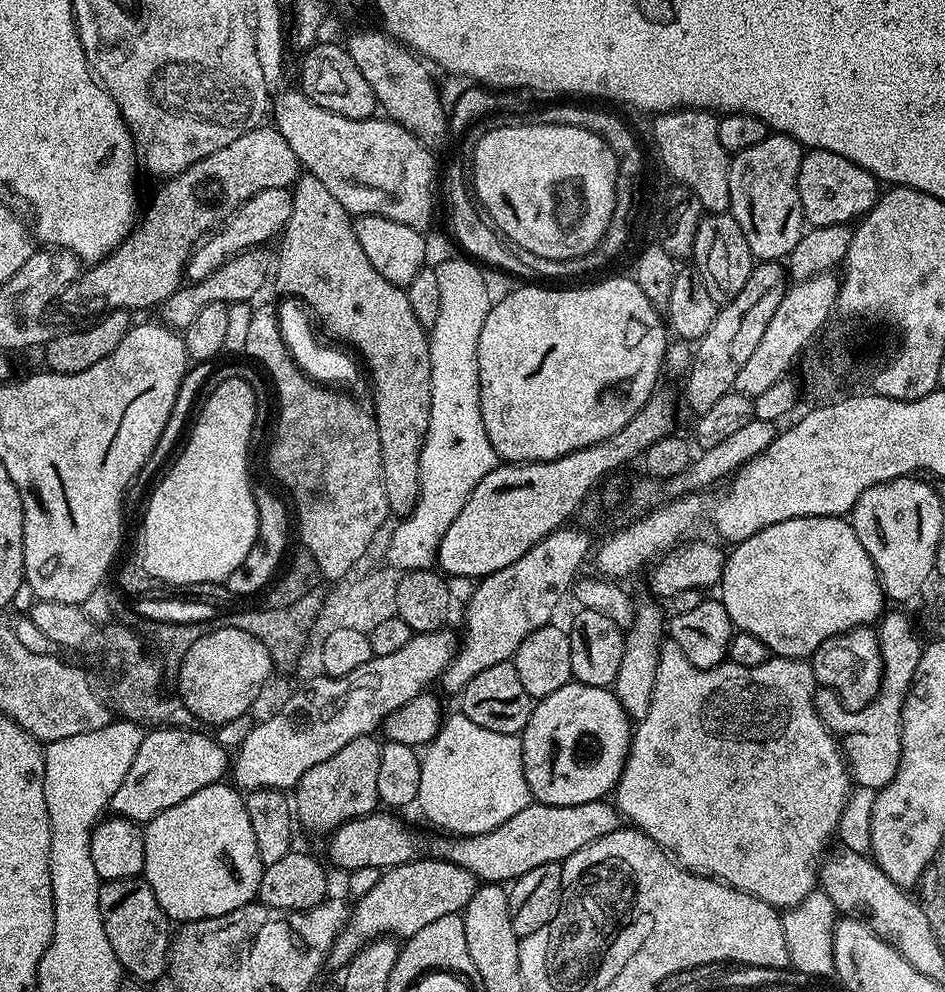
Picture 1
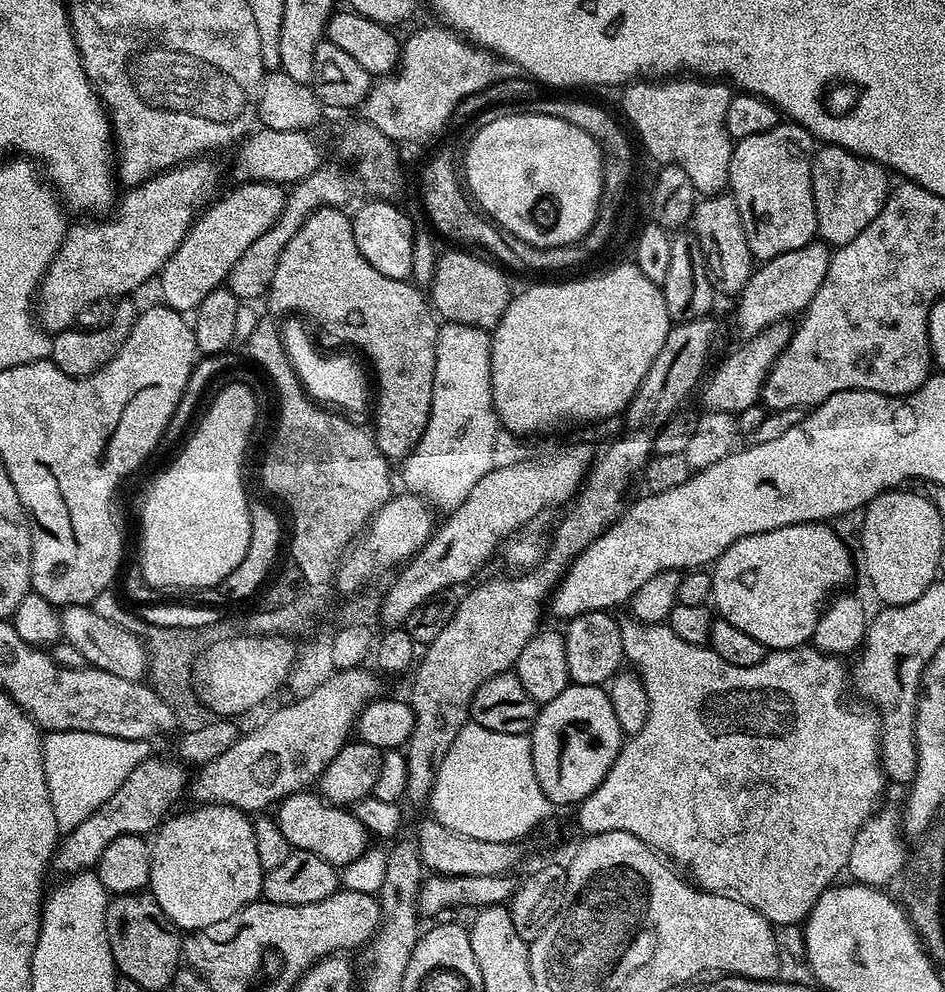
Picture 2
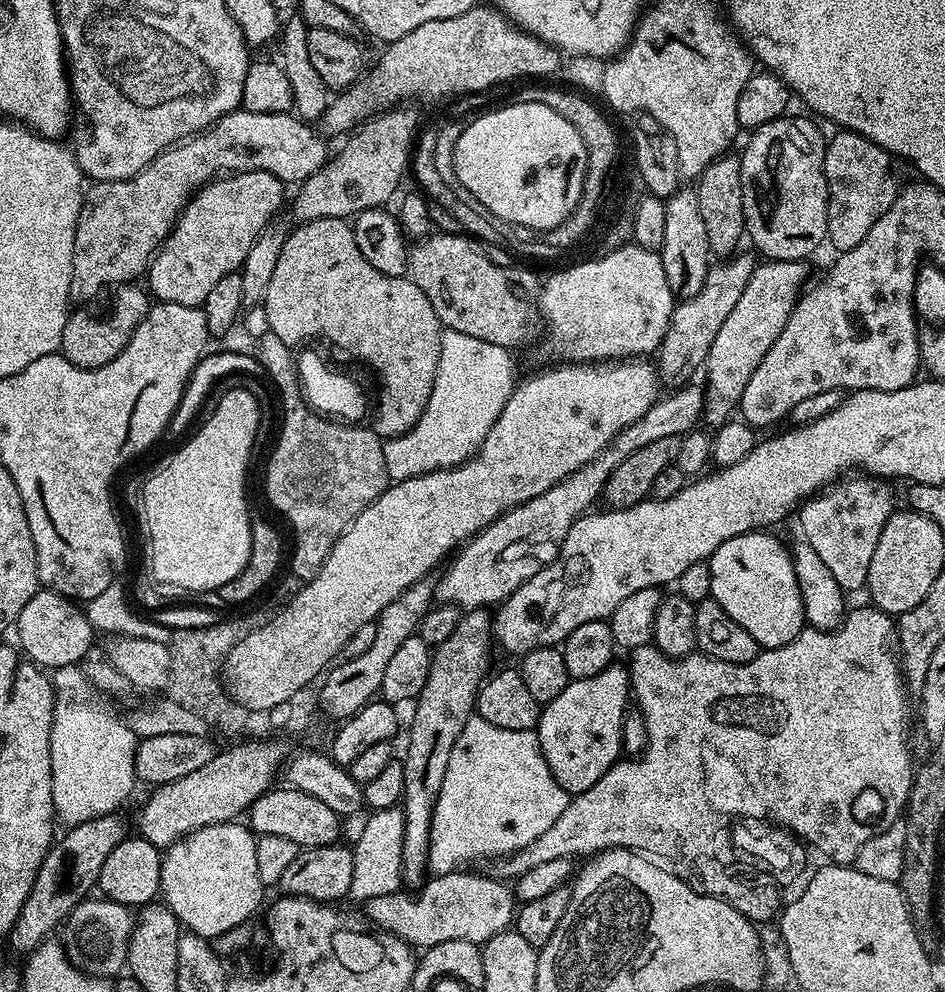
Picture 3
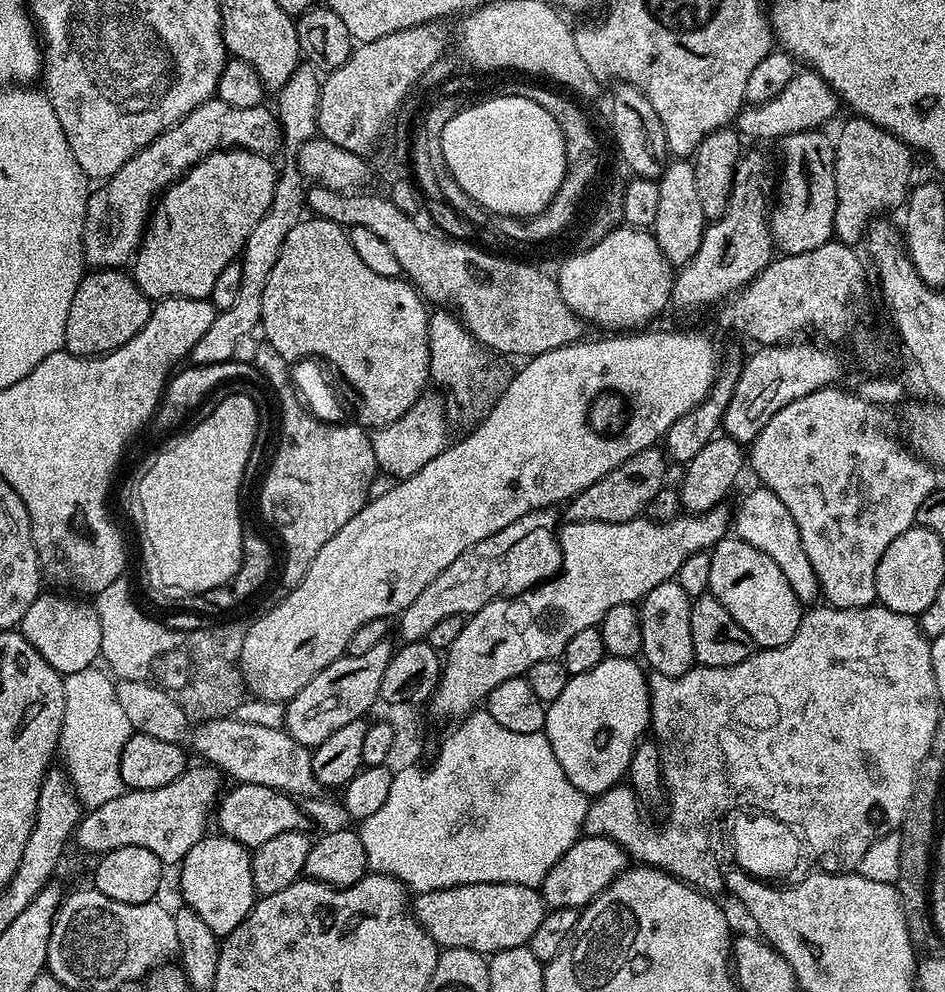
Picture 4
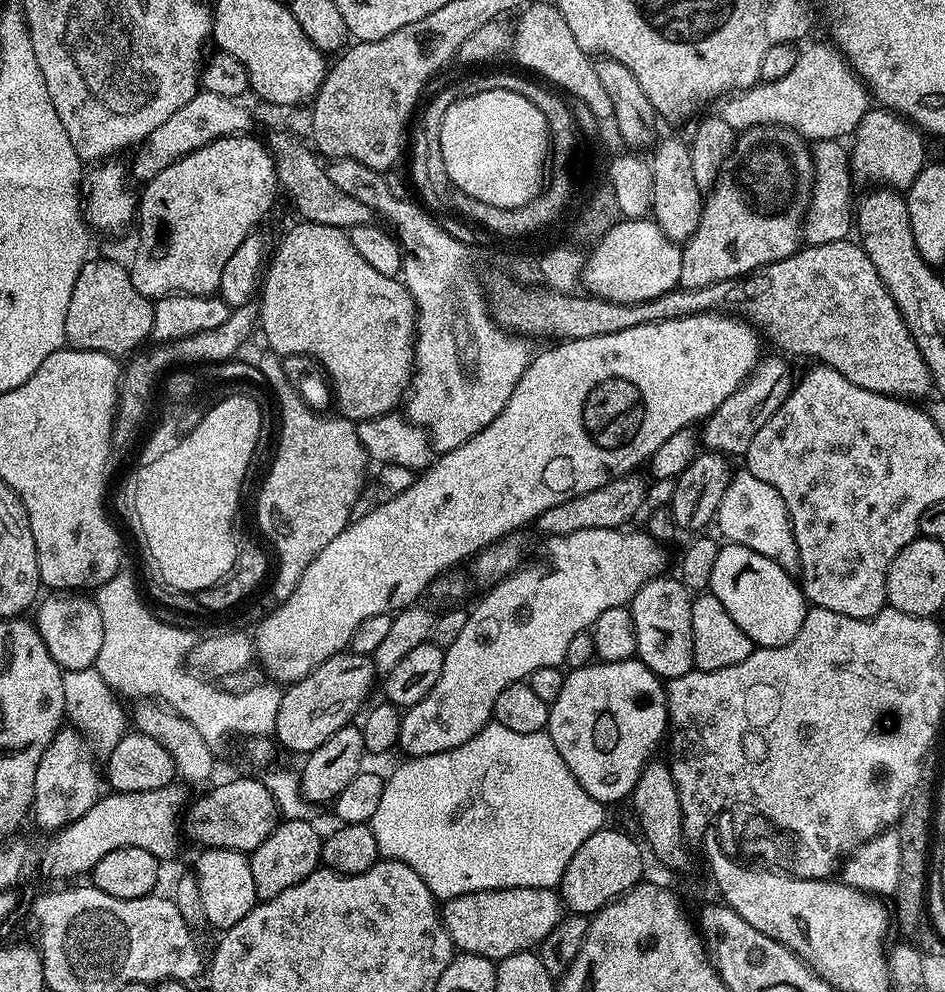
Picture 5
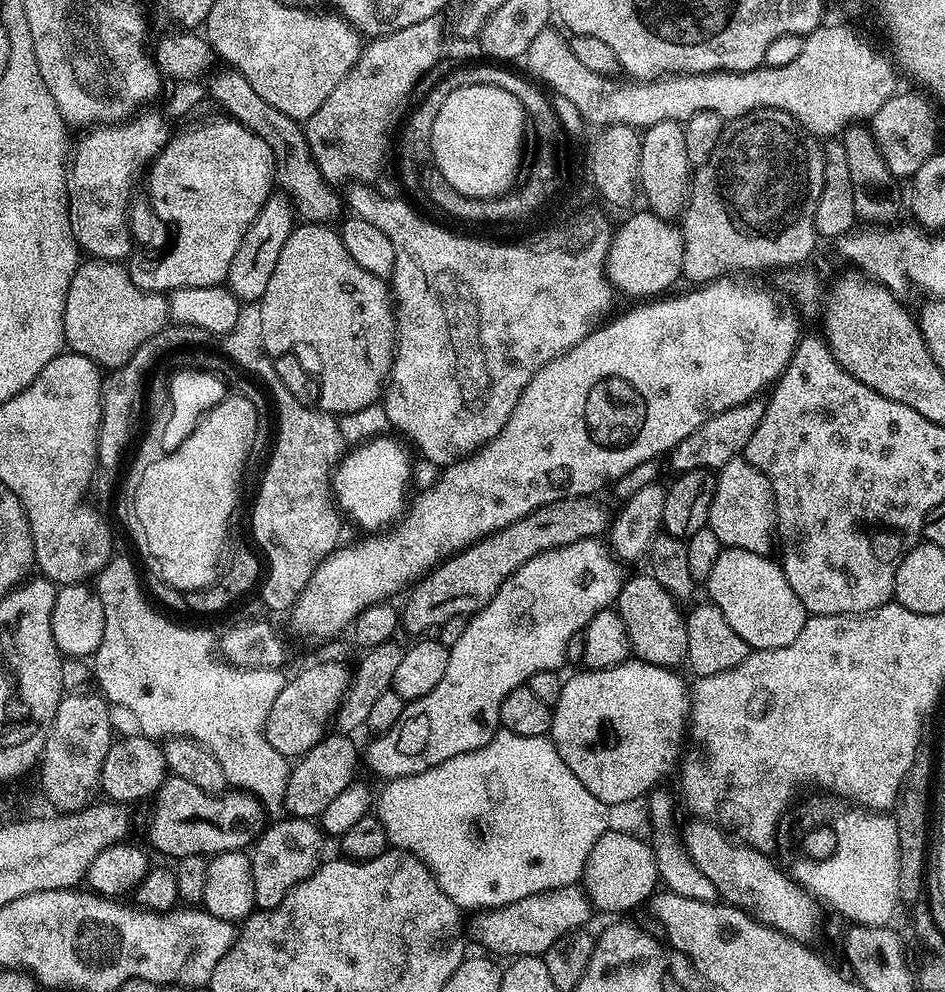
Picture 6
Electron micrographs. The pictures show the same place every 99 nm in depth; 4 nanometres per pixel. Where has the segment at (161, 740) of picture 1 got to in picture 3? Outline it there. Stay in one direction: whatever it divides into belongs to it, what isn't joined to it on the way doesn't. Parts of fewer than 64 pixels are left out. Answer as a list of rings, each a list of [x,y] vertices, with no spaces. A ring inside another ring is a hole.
[[[119,815],[98,816],[90,821],[82,821],[67,829],[64,837],[57,839],[48,849],[46,858],[34,878],[34,886],[30,886],[30,894],[12,924],[12,932],[7,943],[21,954],[34,951],[44,941],[47,941],[52,931],[59,929],[71,912],[89,895],[91,888],[100,883],[102,862],[106,862],[110,850],[118,846],[118,842],[126,839],[124,824]]]

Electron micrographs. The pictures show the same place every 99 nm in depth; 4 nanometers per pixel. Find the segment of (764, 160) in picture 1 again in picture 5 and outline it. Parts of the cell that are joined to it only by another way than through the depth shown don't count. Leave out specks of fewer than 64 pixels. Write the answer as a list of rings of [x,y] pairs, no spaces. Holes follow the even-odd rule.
[[[840,140],[815,141],[816,185],[812,187],[812,201],[808,207],[808,213],[804,215],[803,239],[808,244],[825,244],[826,242],[847,240],[853,231],[852,176],[854,177],[854,169],[850,163],[849,149],[843,148],[842,145]]]

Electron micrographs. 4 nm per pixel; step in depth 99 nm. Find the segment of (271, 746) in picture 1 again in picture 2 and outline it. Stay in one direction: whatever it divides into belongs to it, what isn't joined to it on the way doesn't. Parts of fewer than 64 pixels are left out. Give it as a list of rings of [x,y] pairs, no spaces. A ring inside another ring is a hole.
[[[361,666],[359,668],[345,668],[337,671],[328,681],[317,684],[311,690],[305,691],[308,693],[305,694],[304,700],[294,701],[289,708],[278,709],[273,716],[266,717],[265,720],[253,730],[253,732],[245,731],[243,735],[241,735],[240,739],[234,742],[234,746],[230,746],[230,750],[226,750],[226,754],[221,754],[221,756],[214,762],[203,765],[203,767],[197,771],[200,773],[198,773],[197,776],[194,776],[194,779],[190,784],[190,796],[192,792],[193,798],[196,799],[193,801],[199,802],[200,804],[225,804],[226,806],[234,806],[238,810],[242,810],[249,814],[260,814],[265,810],[268,810],[268,807],[271,809],[273,806],[279,805],[280,801],[285,800],[290,794],[311,789],[313,785],[319,781],[321,774],[324,773],[329,762],[338,754],[338,750],[342,750],[344,748],[346,743],[344,732],[351,733],[353,731],[354,718],[359,716],[360,709],[368,705],[369,700],[377,699],[378,692],[376,692],[375,676],[377,673],[375,671],[372,671],[373,673],[367,672],[366,669],[367,667]]]

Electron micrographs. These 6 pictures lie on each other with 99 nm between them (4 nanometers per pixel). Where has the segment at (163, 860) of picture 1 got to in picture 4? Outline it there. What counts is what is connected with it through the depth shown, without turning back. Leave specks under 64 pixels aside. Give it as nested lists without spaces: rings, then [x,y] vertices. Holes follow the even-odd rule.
[[[205,834],[185,854],[184,859],[178,865],[178,871],[180,871],[180,892],[184,895],[183,903],[192,908],[198,914],[198,918],[202,918],[202,922],[206,922],[206,926],[210,926],[210,930],[214,930],[216,937],[223,938],[229,936],[247,918],[258,897],[252,877],[252,857],[249,849],[229,836],[215,835]]]

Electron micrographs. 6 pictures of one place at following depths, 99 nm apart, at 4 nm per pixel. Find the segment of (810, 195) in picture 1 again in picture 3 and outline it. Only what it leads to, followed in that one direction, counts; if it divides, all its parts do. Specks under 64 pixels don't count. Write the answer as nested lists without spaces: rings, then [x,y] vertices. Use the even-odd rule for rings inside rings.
[[[857,132],[837,133],[824,146],[824,173],[828,187],[828,240],[841,253],[858,246],[870,234],[870,226],[894,206],[898,183],[892,173],[893,157],[885,148]]]

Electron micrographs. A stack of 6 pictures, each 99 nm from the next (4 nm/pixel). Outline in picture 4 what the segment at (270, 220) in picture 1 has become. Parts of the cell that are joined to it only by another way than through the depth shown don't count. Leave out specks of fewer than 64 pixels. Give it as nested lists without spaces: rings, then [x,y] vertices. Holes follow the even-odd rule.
[[[221,148],[198,162],[176,183],[164,189],[151,209],[144,238],[136,249],[130,272],[136,284],[153,301],[166,296],[185,296],[199,300],[211,297],[218,274],[226,270],[243,253],[250,238],[250,230],[262,222],[262,214],[270,210],[274,186],[278,175],[277,165],[272,165],[262,152],[248,152],[244,148]]]

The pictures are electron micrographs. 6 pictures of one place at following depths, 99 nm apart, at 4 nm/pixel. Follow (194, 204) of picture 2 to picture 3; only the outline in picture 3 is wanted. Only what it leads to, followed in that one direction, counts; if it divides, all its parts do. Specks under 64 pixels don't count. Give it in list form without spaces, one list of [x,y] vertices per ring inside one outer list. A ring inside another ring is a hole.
[[[237,110],[226,114],[211,128],[205,128],[203,132],[189,136],[187,140],[174,144],[162,154],[158,154],[158,158],[154,158],[154,162],[145,166],[137,176],[125,180],[102,180],[93,183],[84,197],[84,205],[78,214],[78,230],[74,234],[71,299],[88,300],[111,284],[127,286],[139,281],[147,273],[157,248],[172,233],[172,227],[176,225],[181,210],[188,205],[188,201],[196,195],[198,189],[203,188],[211,180],[223,178],[234,172],[269,172],[283,180],[285,185],[303,184],[306,178],[310,178],[330,159],[327,144],[329,141],[312,128],[315,127],[311,123],[297,118],[291,111]]]

